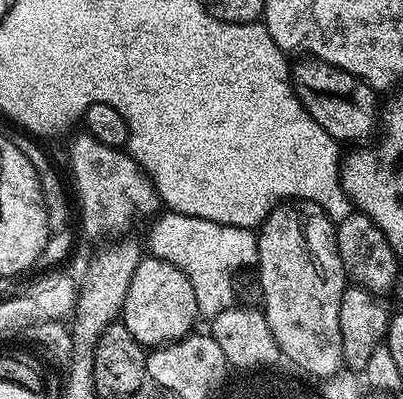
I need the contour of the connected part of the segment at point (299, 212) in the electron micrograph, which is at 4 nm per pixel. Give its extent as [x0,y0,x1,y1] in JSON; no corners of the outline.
[255,202,346,376]

